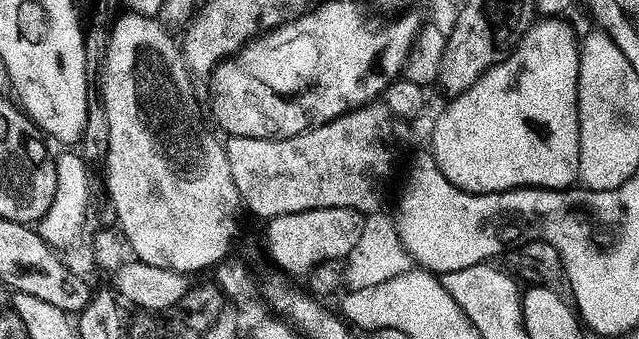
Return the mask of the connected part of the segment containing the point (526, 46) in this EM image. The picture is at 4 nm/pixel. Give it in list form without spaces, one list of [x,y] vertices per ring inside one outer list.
[[[541,17],[536,20],[521,39],[517,42],[517,47],[506,59],[496,63],[491,69],[471,85],[461,95],[452,96],[448,100],[445,112],[437,119],[437,124],[433,127],[433,144],[431,150],[433,159],[439,165],[439,169],[459,189],[470,191],[473,195],[486,195],[496,191],[506,191],[516,187],[550,187],[556,191],[566,187],[572,187],[578,182],[578,171],[580,169],[580,127],[577,116],[577,71],[580,69],[579,39],[573,36],[573,31],[564,23],[561,17]]]

